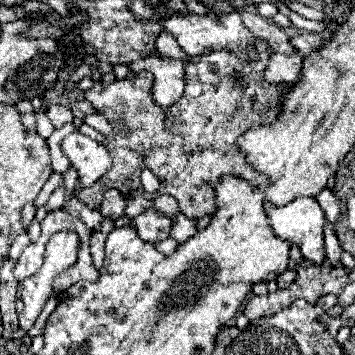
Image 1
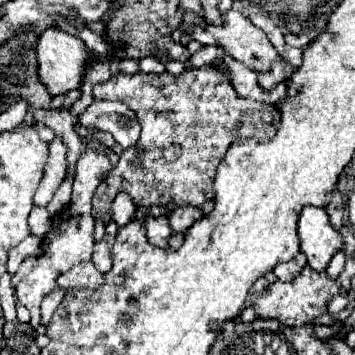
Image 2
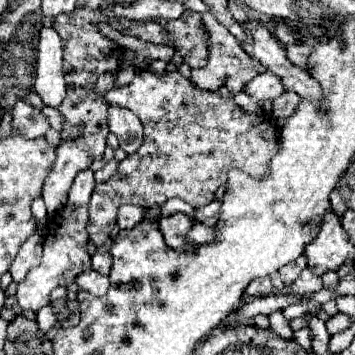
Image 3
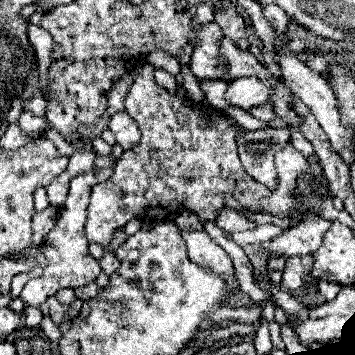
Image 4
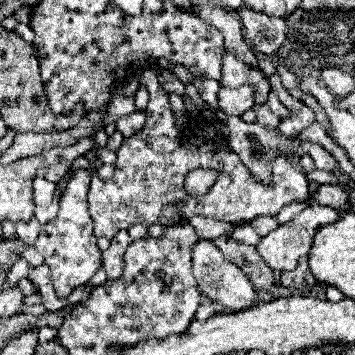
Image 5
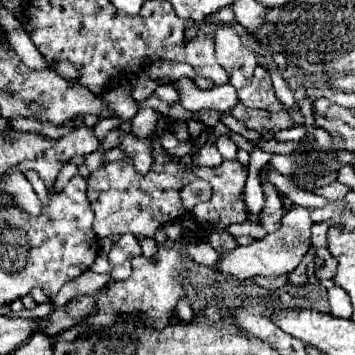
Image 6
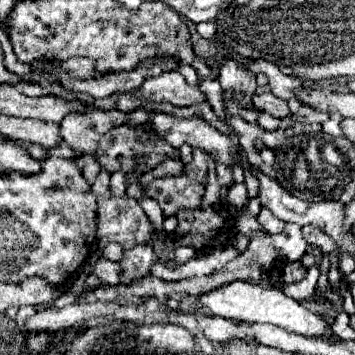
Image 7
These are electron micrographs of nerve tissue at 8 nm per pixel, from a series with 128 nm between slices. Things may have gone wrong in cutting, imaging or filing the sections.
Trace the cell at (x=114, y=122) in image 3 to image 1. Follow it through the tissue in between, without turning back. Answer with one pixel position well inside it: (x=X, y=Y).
(x=81, y=108)

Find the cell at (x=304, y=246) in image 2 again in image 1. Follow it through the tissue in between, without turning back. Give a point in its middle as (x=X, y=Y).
(x=300, y=224)

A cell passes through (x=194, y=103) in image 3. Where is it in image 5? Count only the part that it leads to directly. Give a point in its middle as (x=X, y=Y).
(x=148, y=188)

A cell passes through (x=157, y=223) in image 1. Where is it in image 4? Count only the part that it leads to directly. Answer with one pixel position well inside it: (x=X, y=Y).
(x=201, y=250)

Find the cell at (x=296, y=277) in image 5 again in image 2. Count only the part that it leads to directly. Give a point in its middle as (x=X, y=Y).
(x=285, y=272)

